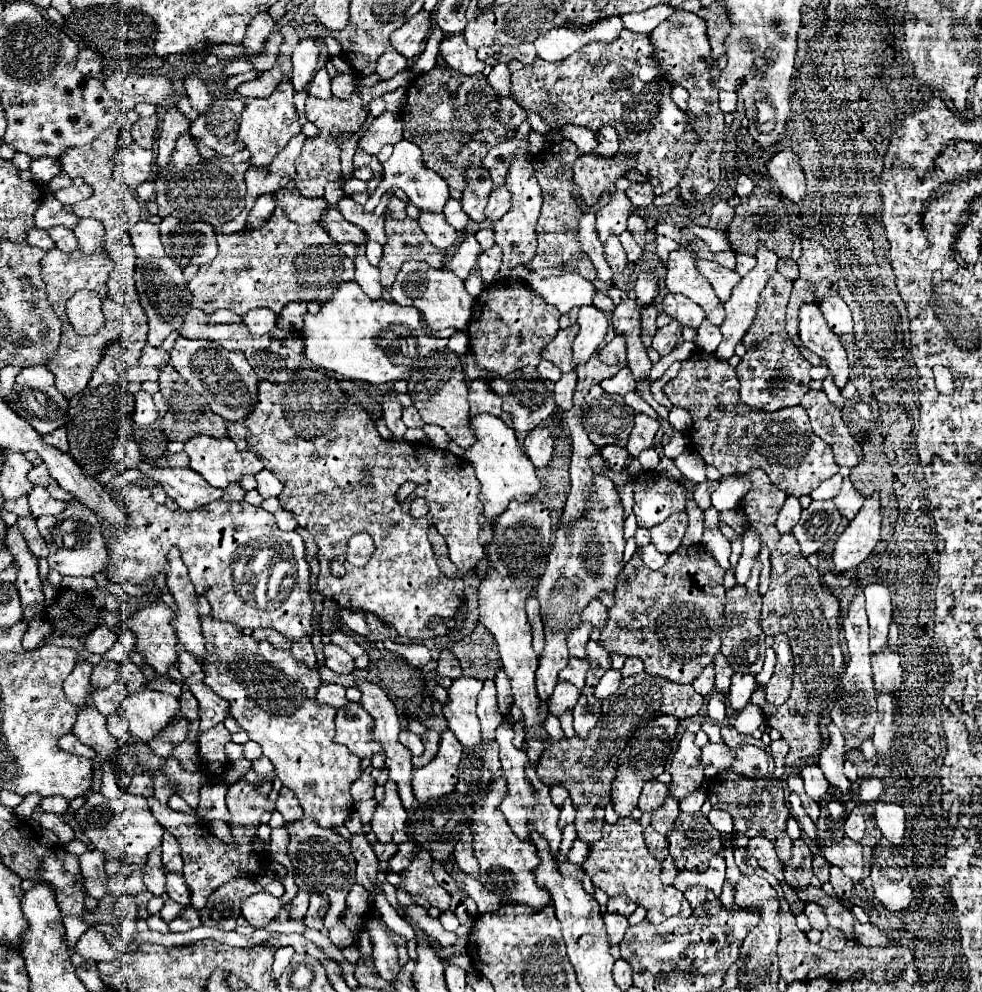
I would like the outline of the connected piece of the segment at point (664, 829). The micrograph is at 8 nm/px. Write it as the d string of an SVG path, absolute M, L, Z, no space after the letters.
M669 796L665 800L665 804L651 814L651 826L657 832L661 832L663 836L667 836L673 830L673 824L675 824L677 816L679 816L679 802L675 802L675 798Z

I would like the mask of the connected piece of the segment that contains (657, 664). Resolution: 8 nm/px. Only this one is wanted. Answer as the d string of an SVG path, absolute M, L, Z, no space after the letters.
M679 546L667 566L649 570L635 552L619 574L615 606L601 632L601 644L615 654L641 658L647 674L663 676L677 684L691 684L721 650L725 612L725 570L701 546Z

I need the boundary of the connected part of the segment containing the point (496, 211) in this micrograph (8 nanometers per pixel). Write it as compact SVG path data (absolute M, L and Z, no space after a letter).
M499 186L491 192L489 196L489 204L485 208L485 214L487 214L487 220L499 220L505 216L505 212L511 208L511 194L507 190L507 186Z

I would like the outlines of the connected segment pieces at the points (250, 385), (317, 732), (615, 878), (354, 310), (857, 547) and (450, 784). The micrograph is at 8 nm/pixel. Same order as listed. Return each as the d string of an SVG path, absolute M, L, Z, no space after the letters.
M179 338L171 350L171 364L187 380L187 384L201 394L211 410L227 422L245 422L257 402L259 376L253 372L243 352L231 352L221 346L205 348L205 342Z
M203 616L203 636L207 640L207 652L211 654L207 662L201 662L207 686L229 702L231 716L245 732L249 732L251 740L255 740L263 748L263 756L271 760L277 778L299 798L303 814L313 818L323 828L343 826L345 818L353 810L349 786L355 778L359 778L361 770L359 758L345 746L333 742L333 718L337 708L315 704L315 694L321 686L317 668L307 668L303 662L295 660L289 650L277 650L269 642L255 642L251 636L245 636L241 628L229 622L215 620L213 616Z
M631 816L619 818L615 824L603 824L603 838L591 846L583 868L591 882L607 896L629 896L635 904L647 908L653 924L661 924L671 916L687 918L693 914L687 898L675 886L661 884L661 862L653 858L643 842L643 826Z
M345 282L335 292L335 298L325 302L319 310L319 314L311 316L305 314L305 328L303 328L303 342L305 342L305 356L319 368L343 374L351 380L365 380L369 384L387 384L401 378L409 378L411 370L419 366L419 362L425 358L425 354L433 348L429 348L429 342L435 342L435 338L429 338L421 324L419 324L419 312L415 308L399 308L395 302L371 300L357 282Z
M873 494L865 500L863 508L837 538L833 548L835 570L845 572L861 564L879 542L879 528L881 528L879 496Z
M451 730L441 734L437 756L423 768L413 770L413 794L419 802L447 796L457 784L457 766L463 754L463 746Z

